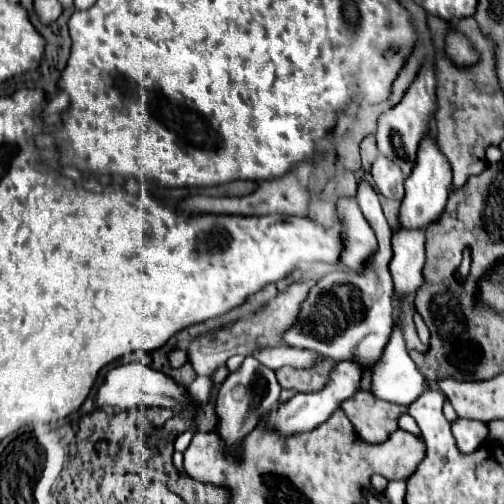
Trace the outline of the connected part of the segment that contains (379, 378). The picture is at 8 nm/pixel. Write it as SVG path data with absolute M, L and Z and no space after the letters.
M395 327L387 351L373 365L373 395L407 407L429 389L431 383L425 379L425 375L421 375L421 371L417 371L405 349L403 335Z

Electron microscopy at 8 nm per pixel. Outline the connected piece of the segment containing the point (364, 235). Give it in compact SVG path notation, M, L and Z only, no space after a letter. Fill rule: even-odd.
M339 199L339 217L345 227L345 251L341 261L353 271L363 271L369 257L375 255L377 239L361 209L353 199Z

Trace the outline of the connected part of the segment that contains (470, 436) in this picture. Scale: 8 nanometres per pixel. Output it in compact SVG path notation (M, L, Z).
M455 419L451 423L451 431L461 453L471 453L489 439L487 423L477 423L473 419Z

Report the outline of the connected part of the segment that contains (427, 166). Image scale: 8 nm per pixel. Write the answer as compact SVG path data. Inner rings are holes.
M433 131L425 133L419 143L419 149L417 149L415 167L413 167L411 175L405 179L405 199L403 199L401 213L399 213L401 227L409 227L409 229L427 227L431 221L435 221L441 215L441 211L445 209L449 191L451 191L451 175L453 173L451 173L449 161L437 147L435 133Z

